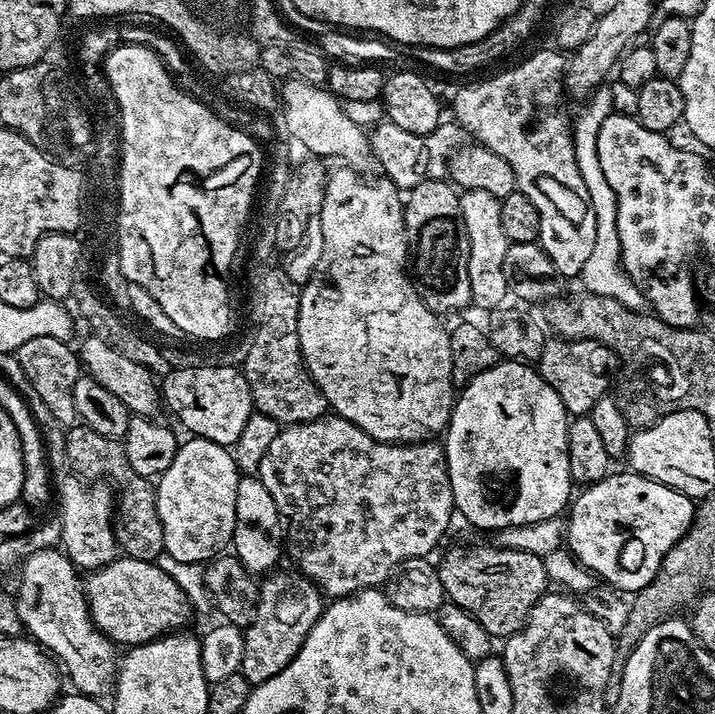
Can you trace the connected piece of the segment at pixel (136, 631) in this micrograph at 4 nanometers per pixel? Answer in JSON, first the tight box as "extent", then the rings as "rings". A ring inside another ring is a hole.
{"extent":[86,555,191,646],"rings":[[[121,555],[110,561],[104,568],[95,569],[92,576],[86,580],[86,595],[88,598],[88,612],[92,616],[92,623],[100,632],[104,632],[109,640],[117,646],[135,646],[157,640],[160,636],[167,636],[183,629],[191,614],[188,596],[184,588],[168,572],[160,569],[159,563],[150,560],[131,560],[129,556]]]}

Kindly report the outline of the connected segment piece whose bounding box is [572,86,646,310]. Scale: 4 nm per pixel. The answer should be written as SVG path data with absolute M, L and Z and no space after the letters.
M601 86L583 101L584 109L574 116L574 135L572 145L576 151L578 170L582 174L582 182L586 182L586 194L594 206L594 226L598 226L594 237L594 251L586 261L586 266L580 271L579 279L589 293L594 296L614 298L614 302L622 302L622 306L637 310L645 307L644 295L640 287L624 271L624 263L620 260L620 243L618 242L618 226L616 225L616 195L610 190L610 182L606 182L606 174L602 174L602 166L598 162L598 130L602 122L606 122L612 111L611 87Z

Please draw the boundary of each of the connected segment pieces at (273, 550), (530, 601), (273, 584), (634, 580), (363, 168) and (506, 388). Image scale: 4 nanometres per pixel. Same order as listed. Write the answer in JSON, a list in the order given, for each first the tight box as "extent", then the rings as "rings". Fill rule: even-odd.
[{"extent":[231,475,286,574],"rings":[[[241,475],[238,482],[238,498],[234,502],[234,534],[231,547],[236,559],[253,574],[268,574],[277,567],[280,552],[286,548],[286,528],[274,498],[270,498],[270,490],[262,486],[259,475]]]},{"extent":[438,544,550,638],"rings":[[[464,544],[450,549],[438,560],[440,577],[449,601],[478,618],[493,638],[507,638],[524,627],[532,607],[549,591],[550,581],[541,557],[488,544]]]},{"extent":[239,571,326,686],"rings":[[[273,571],[259,581],[260,597],[256,603],[256,617],[243,629],[245,650],[239,668],[240,673],[255,686],[274,678],[298,654],[302,642],[310,634],[326,607],[320,588],[299,571]]]},{"extent":[566,471,696,594],"rings":[[[613,471],[597,484],[587,485],[584,492],[571,501],[566,512],[566,547],[585,568],[603,583],[619,588],[625,594],[641,592],[660,569],[662,558],[684,535],[696,514],[696,504],[686,494],[653,480],[650,476],[639,476],[637,472]],[[644,516],[652,537],[644,536]]]},{"extent":[283,80,377,174],"rings":[[[302,80],[283,81],[284,124],[287,135],[298,138],[301,147],[313,157],[340,156],[343,163],[361,174],[370,174],[377,169],[365,129],[346,117],[339,97],[325,87]]]},{"extent":[442,360,574,528],"rings":[[[504,360],[496,364],[490,370],[478,374],[469,384],[463,385],[459,389],[452,406],[452,417],[448,420],[448,427],[442,436],[446,462],[448,463],[448,473],[450,474],[450,486],[454,494],[456,503],[455,511],[460,512],[476,528],[513,528],[514,526],[526,526],[534,522],[549,520],[561,515],[569,507],[574,496],[574,485],[570,474],[570,458],[568,457],[568,422],[569,415],[562,406],[562,398],[554,394],[554,386],[540,377],[539,371],[531,363],[519,360]]]}]

